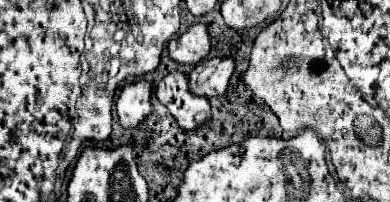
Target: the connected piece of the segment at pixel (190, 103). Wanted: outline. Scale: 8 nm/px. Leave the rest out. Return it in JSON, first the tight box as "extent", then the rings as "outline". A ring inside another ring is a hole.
{"extent":[155,71,211,129],"outline":[[[171,71],[165,75],[159,81],[155,95],[183,129],[195,129],[211,117],[209,99],[191,93],[189,77],[183,71]]]}

